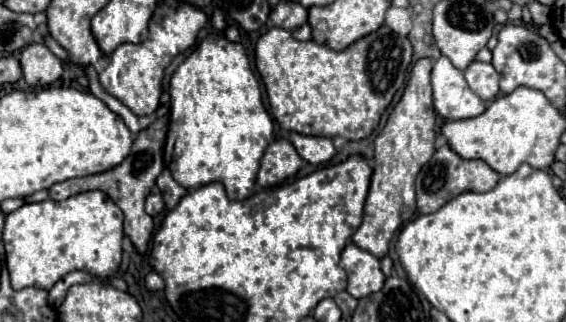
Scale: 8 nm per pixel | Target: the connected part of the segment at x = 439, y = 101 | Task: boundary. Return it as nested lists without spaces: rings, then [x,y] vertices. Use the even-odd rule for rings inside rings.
[[[439,57],[435,61],[433,71],[431,71],[431,87],[433,87],[433,107],[443,119],[449,119],[449,121],[469,119],[469,117],[477,117],[485,109],[485,103],[469,89],[467,81],[463,77],[463,71],[455,69],[447,57]]]

